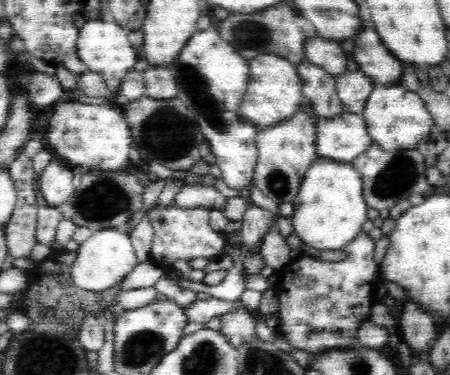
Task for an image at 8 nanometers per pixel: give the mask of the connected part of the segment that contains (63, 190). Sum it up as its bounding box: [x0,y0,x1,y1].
[39,159,74,206]

